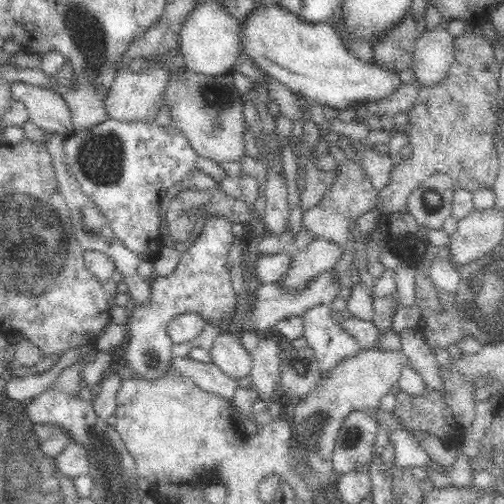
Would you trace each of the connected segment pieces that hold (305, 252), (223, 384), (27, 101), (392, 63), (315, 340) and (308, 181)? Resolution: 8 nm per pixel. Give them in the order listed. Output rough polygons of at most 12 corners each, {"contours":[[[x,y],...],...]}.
{"contours":[[[315,238],[288,246],[292,266],[278,283],[294,292],[332,270],[344,253],[338,243]],[[173,357],[170,369],[202,390],[233,399],[237,381],[214,363]],[[22,81],[11,95],[47,133],[74,132],[66,101],[52,89]],[[408,12],[372,49],[373,61],[400,75],[411,68],[425,19]],[[331,306],[301,316],[320,379],[361,349],[332,320]],[[305,162],[300,207],[317,206],[337,178],[334,171]]]}

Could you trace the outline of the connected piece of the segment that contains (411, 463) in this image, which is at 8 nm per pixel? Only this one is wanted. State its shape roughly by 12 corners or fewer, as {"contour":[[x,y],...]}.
{"contour":[[392,431],[394,467],[421,468],[448,474],[436,464],[413,436]]}

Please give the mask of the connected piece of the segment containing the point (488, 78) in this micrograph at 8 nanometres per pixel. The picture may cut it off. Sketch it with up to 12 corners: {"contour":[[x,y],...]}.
{"contour":[[470,25],[407,112],[412,152],[378,191],[402,212],[433,174],[493,188],[501,65]]}

